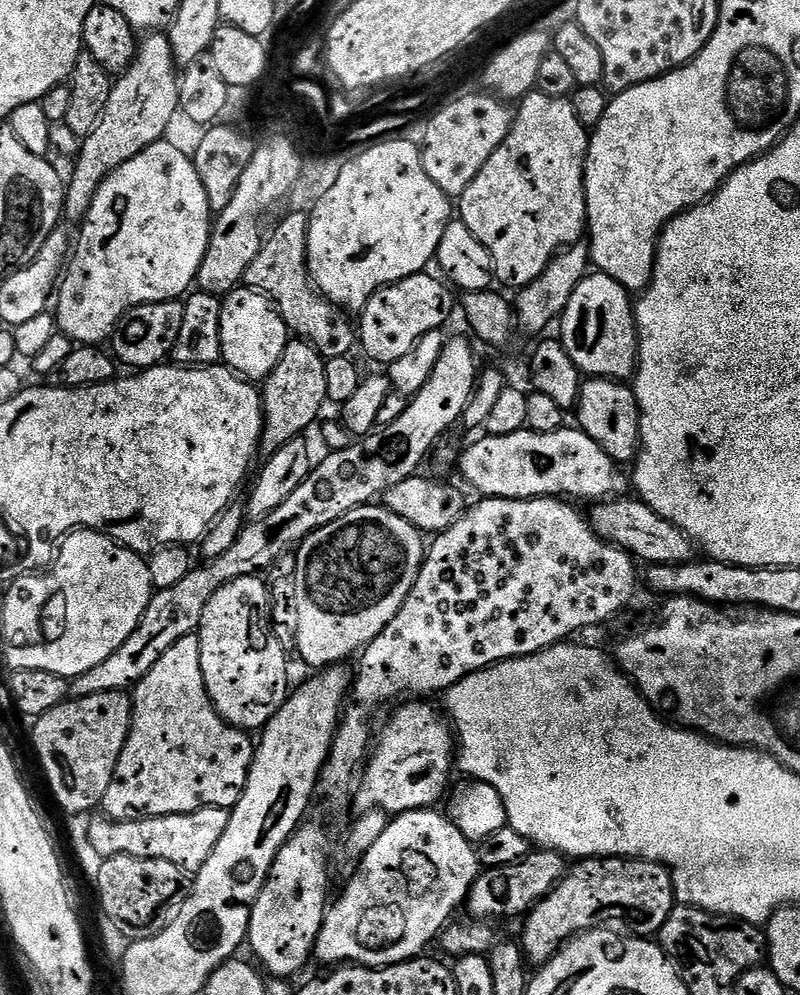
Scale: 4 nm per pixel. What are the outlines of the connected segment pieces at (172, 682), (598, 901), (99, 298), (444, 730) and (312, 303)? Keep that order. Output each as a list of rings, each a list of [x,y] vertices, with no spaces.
[[[193,634],[178,638],[142,679],[134,685],[132,697],[132,729],[126,746],[118,758],[114,778],[106,789],[103,815],[110,820],[144,820],[148,816],[173,816],[196,812],[199,808],[232,809],[242,798],[252,765],[254,740],[247,731],[225,724],[216,712],[202,678],[200,637]]]
[[[584,858],[573,863],[556,889],[527,913],[524,933],[518,940],[525,957],[533,965],[543,966],[572,937],[607,925],[612,922],[608,920],[619,916],[636,920],[635,935],[655,937],[676,903],[672,873],[663,864],[631,858]]]
[[[162,139],[158,143],[152,144],[146,150],[142,150],[142,154],[130,158],[130,162],[118,166],[118,170],[110,173],[102,182],[98,194],[94,194],[94,202],[90,206],[88,215],[84,217],[79,225],[79,228],[81,227],[80,245],[78,243],[75,245],[66,267],[63,269],[62,279],[58,284],[58,295],[54,300],[57,329],[70,337],[77,345],[100,346],[103,345],[103,340],[104,343],[111,341],[112,334],[116,331],[116,323],[124,317],[130,308],[136,308],[140,304],[161,304],[167,300],[179,301],[195,285],[196,275],[202,266],[202,258],[208,249],[208,239],[212,237],[214,213],[208,201],[206,186],[196,169],[195,159],[189,153],[187,156],[178,145],[168,143],[167,139]]]
[[[404,702],[400,706],[385,722],[380,737],[377,740],[375,737],[362,779],[355,789],[354,801],[361,813],[375,808],[389,814],[431,809],[445,799],[453,783],[454,732],[449,721],[442,712],[440,717],[439,710],[431,708],[428,702]]]
[[[292,212],[276,224],[276,229],[267,233],[263,246],[258,250],[258,258],[250,262],[242,284],[243,287],[262,294],[279,310],[286,322],[289,333],[304,340],[325,361],[343,356],[352,356],[358,344],[358,328],[352,324],[345,309],[332,304],[316,291],[311,276],[308,275],[308,221],[309,213]]]

